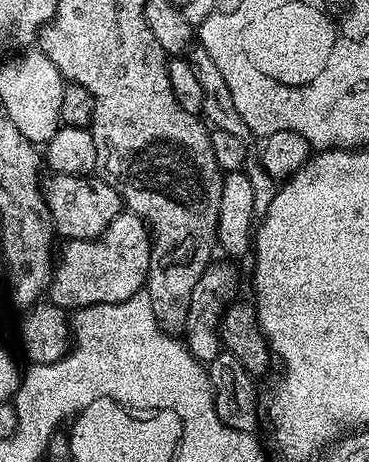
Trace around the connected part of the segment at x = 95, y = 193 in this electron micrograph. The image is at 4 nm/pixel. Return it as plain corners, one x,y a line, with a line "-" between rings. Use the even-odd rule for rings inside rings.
52,172
51,178
42,182
43,198
51,212
51,222
55,225
55,232
67,241
80,241
99,237
117,219
117,215
124,212
125,206
121,195
109,187
98,175
84,175
82,173

